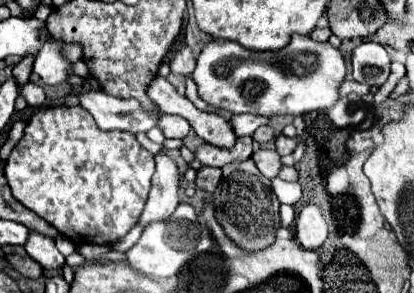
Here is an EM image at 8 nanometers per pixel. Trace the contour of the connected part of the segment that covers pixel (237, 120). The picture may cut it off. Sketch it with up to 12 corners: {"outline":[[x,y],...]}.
{"outline":[[234,115],[232,127],[238,137],[254,135],[270,119],[262,115]]}

